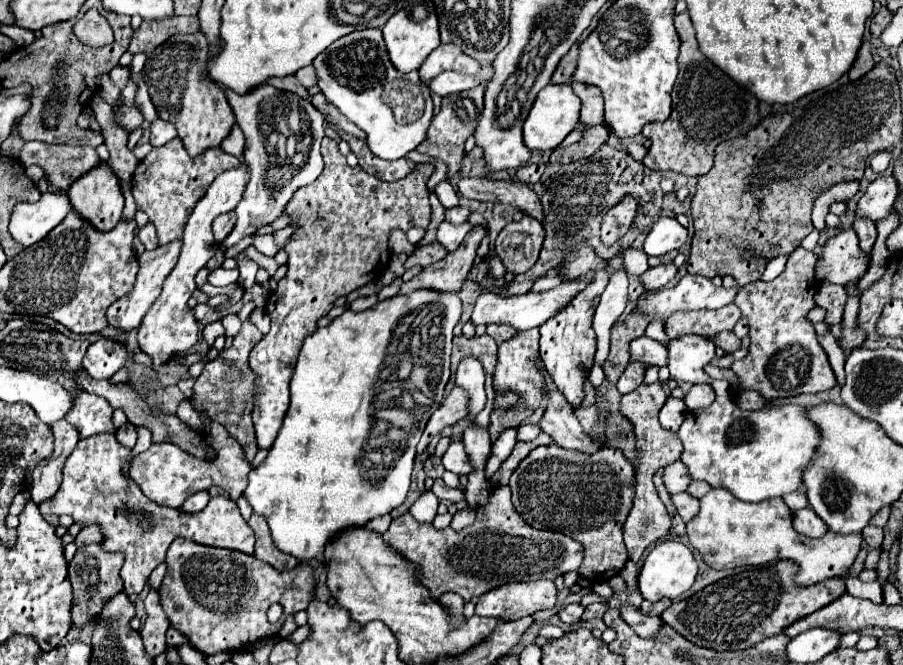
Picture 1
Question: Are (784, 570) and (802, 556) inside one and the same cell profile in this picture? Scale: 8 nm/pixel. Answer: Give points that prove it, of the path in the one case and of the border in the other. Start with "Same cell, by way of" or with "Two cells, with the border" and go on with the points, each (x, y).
Two cells, with the border (757, 566), (769, 566), (769, 564), (783, 560), (792, 561), (798, 568), (798, 572), (794, 577), (794, 583), (798, 587), (808, 587)

